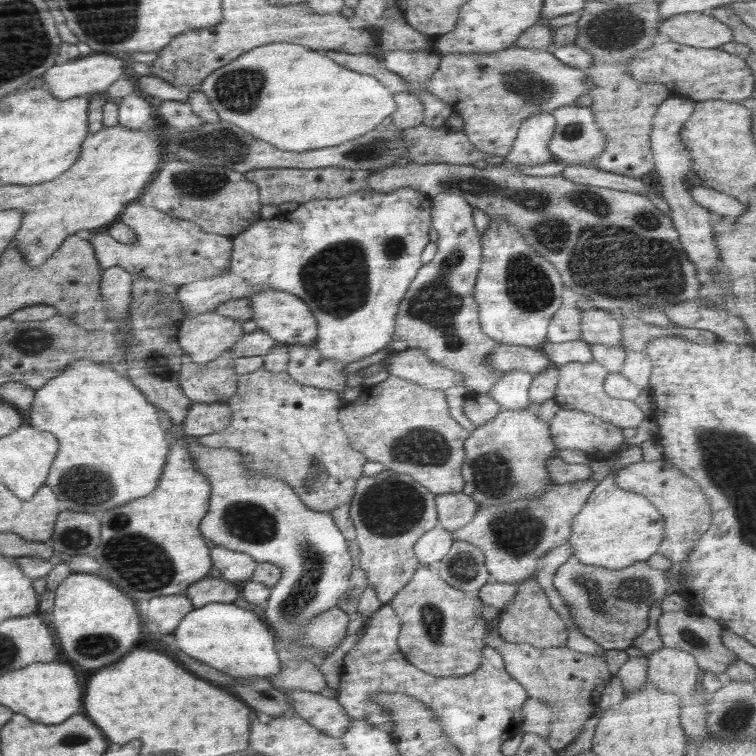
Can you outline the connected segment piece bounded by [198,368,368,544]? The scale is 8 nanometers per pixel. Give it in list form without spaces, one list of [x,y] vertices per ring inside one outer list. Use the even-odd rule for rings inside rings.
[[[258,369],[250,374],[238,375],[238,390],[233,397],[226,400],[232,409],[230,424],[220,432],[198,437],[198,443],[204,447],[229,448],[247,453],[251,457],[248,465],[250,470],[263,472],[260,476],[282,476],[290,483],[292,491],[298,499],[315,512],[328,512],[334,523],[344,534],[346,541],[355,541],[355,529],[349,518],[349,511],[356,490],[356,480],[362,476],[362,468],[368,461],[366,455],[354,450],[349,443],[347,434],[340,424],[338,415],[342,407],[340,394],[332,390],[306,386],[296,382],[285,370],[273,373],[266,369]]]

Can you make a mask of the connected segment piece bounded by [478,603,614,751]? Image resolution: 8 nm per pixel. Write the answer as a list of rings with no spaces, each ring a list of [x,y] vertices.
[[[483,603],[478,613],[484,617],[488,633],[486,645],[502,653],[505,669],[526,690],[530,697],[548,702],[555,712],[550,718],[550,734],[546,740],[554,751],[564,749],[582,730],[586,720],[595,714],[603,690],[614,680],[605,660],[576,652],[564,646],[538,649],[525,643],[508,643],[497,632],[499,610]]]

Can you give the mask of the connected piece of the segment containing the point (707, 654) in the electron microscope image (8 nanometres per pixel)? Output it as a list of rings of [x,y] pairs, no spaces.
[[[676,612],[675,614],[659,617],[657,628],[663,647],[690,653],[694,656],[699,668],[704,671],[710,671],[718,675],[726,672],[728,665],[736,660],[734,652],[728,651],[728,648],[722,645],[721,632],[723,627],[713,619],[705,618],[703,615],[691,616],[686,613]]]

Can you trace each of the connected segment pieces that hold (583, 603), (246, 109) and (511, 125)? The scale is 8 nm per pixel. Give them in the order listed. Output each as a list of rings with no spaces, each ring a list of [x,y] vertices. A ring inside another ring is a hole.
[[[570,555],[568,560],[554,574],[552,584],[565,601],[569,612],[572,612],[576,625],[585,636],[588,636],[606,650],[624,651],[626,648],[632,647],[634,640],[648,628],[648,610],[650,610],[650,606],[656,600],[670,594],[670,592],[678,593],[682,582],[687,582],[689,577],[689,563],[686,559],[679,564],[673,564],[669,572],[665,572],[651,568],[645,561],[632,564],[627,568],[611,570],[602,566],[582,564],[576,555]]]
[[[284,42],[264,44],[242,54],[224,68],[214,70],[201,84],[203,94],[220,120],[235,124],[280,150],[292,152],[338,146],[381,126],[382,120],[398,108],[393,98],[394,91],[382,85],[376,77],[352,72],[320,52]]]
[[[510,47],[499,52],[487,54],[452,54],[444,56],[425,90],[434,94],[449,110],[461,113],[465,120],[465,133],[468,140],[484,155],[505,158],[516,139],[522,120],[534,114],[551,114],[556,108],[574,105],[577,98],[593,90],[592,81],[586,79],[584,69],[573,68],[555,58],[551,52],[530,48]]]

